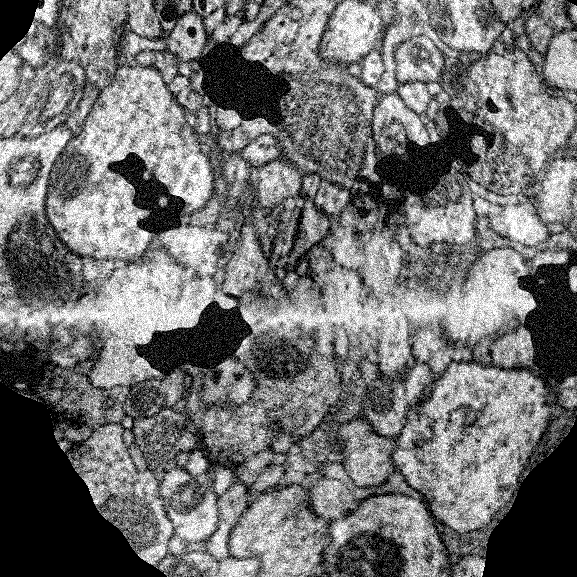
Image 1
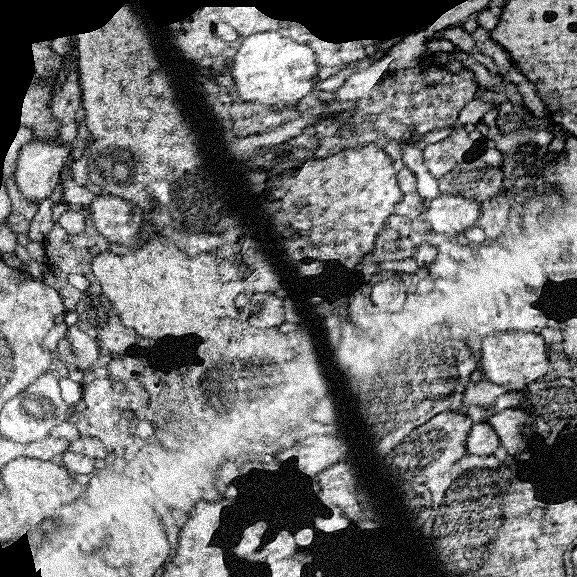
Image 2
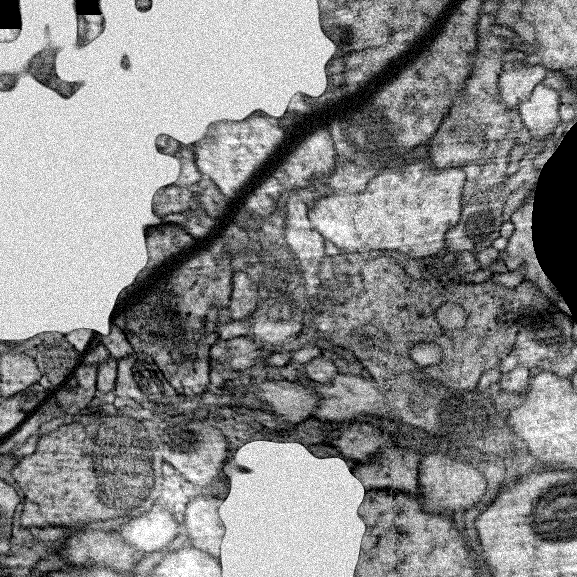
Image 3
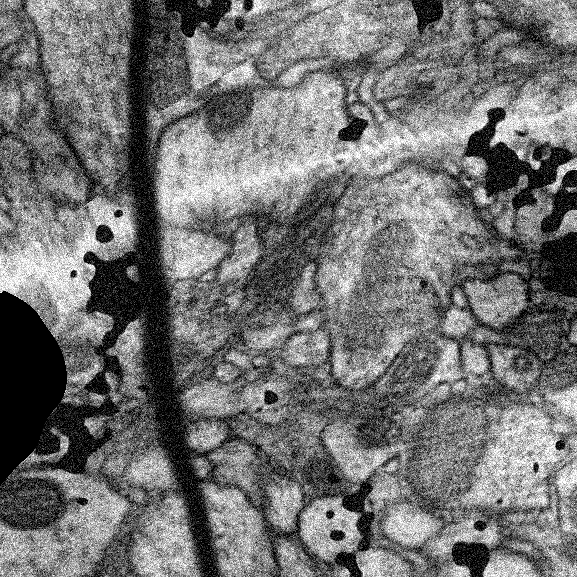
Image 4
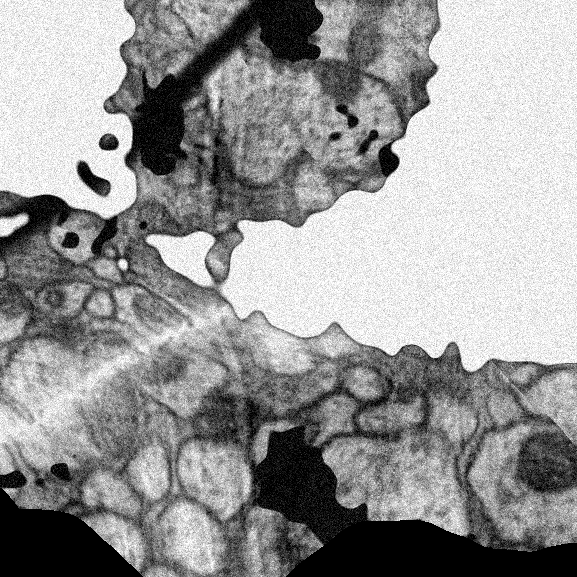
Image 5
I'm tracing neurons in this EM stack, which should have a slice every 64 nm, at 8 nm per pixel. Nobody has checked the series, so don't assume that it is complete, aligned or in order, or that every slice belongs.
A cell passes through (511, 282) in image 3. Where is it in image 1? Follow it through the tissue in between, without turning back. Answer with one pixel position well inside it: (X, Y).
(199, 463)

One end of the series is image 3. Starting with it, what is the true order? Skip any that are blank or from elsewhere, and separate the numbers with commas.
3, 4, 5, 2, 1

